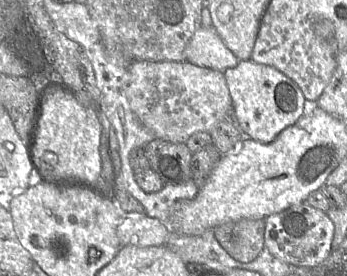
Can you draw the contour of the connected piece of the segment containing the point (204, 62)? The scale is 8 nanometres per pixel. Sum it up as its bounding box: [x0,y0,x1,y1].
[184,27,238,72]

